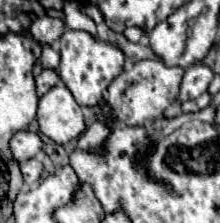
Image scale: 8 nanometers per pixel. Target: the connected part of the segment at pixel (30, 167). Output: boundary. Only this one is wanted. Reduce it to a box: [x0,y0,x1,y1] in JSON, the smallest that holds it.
[21,158,43,186]

